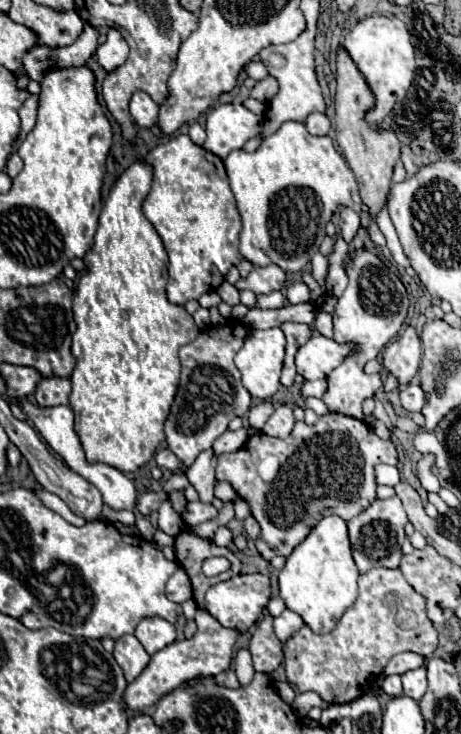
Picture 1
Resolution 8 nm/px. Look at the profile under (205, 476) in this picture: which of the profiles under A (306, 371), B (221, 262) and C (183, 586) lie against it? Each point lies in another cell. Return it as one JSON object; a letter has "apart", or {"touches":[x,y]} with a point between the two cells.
{"A":"apart","B":"apart","C":"apart"}

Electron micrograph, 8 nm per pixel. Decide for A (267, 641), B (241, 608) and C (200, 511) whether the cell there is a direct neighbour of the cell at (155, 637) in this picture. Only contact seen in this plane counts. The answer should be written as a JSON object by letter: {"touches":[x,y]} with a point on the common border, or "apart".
{"A":"apart","B":"apart","C":"apart"}

